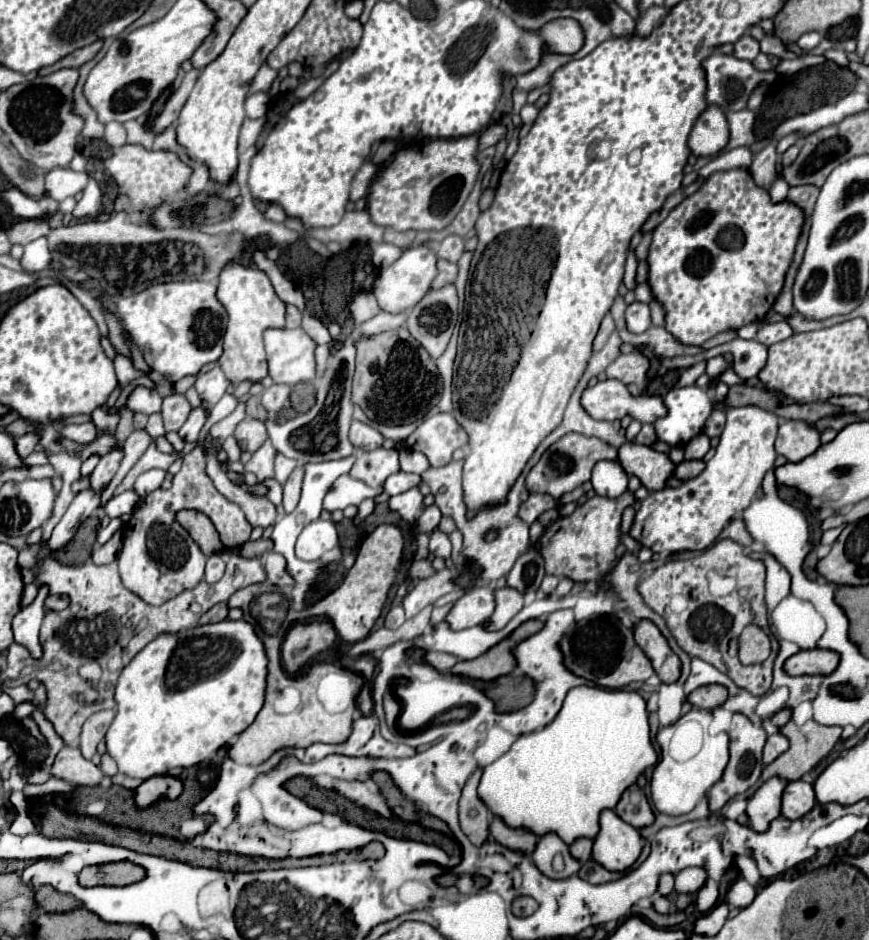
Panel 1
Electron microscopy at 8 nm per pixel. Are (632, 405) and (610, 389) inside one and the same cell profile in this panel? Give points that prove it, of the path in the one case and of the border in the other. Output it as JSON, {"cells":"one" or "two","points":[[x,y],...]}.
{"cells":"one","points":[[624,393]]}

